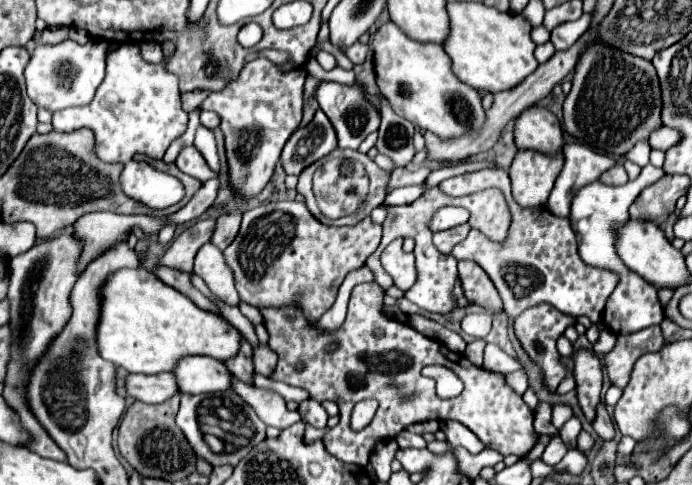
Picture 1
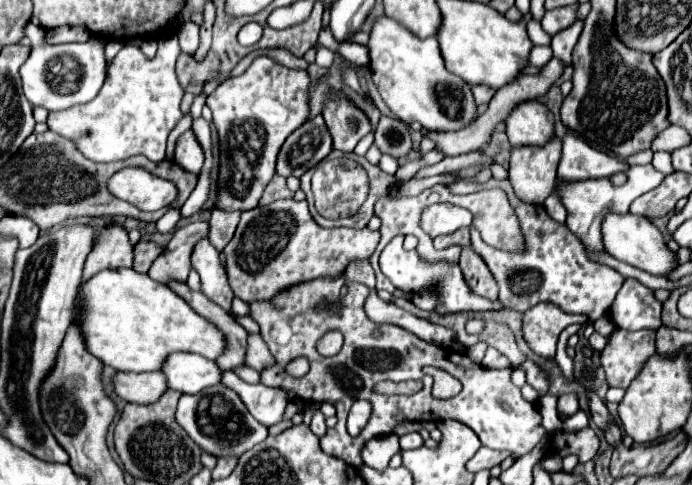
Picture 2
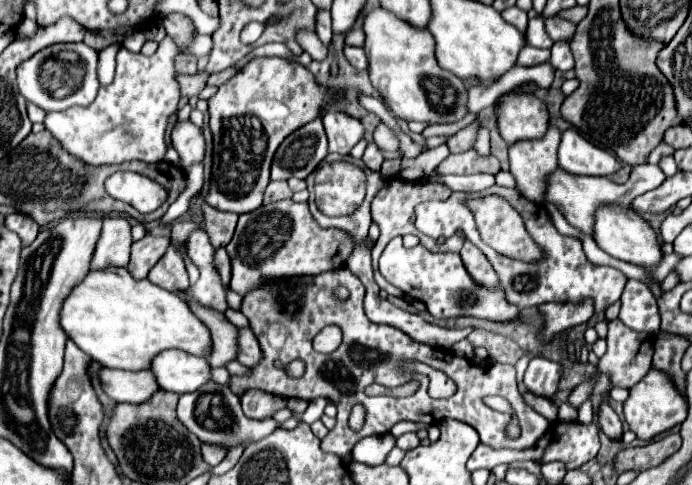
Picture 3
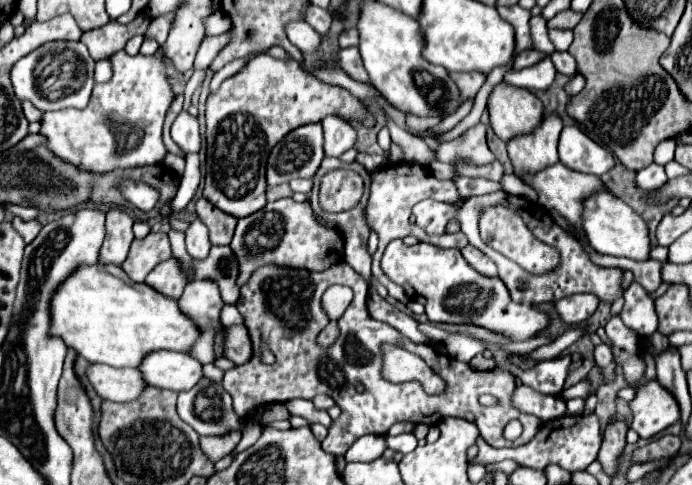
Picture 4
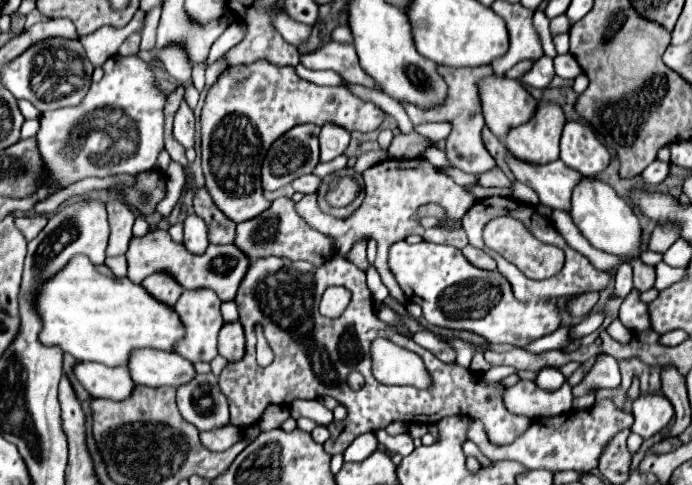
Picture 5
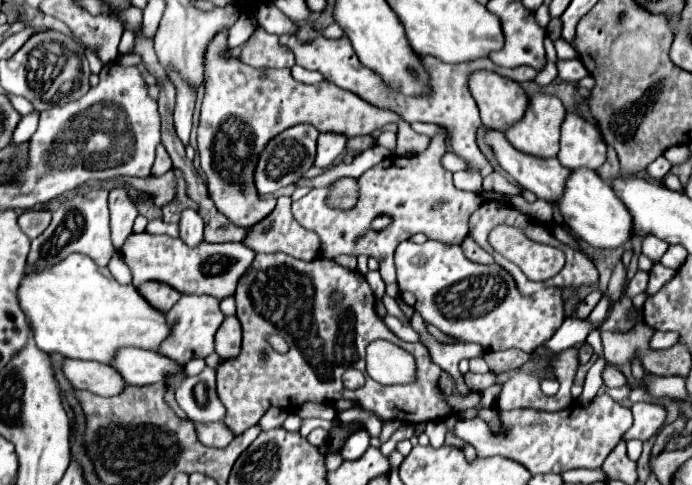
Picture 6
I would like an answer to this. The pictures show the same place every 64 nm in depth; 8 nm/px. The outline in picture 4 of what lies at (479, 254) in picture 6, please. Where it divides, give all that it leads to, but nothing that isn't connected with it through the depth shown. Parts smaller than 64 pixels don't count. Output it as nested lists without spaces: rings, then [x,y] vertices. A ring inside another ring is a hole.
[[[466,246],[466,248],[462,248],[462,256],[464,256],[464,260],[476,270],[476,272],[480,272],[482,276],[498,276],[498,272],[496,272],[496,264],[484,254],[484,252],[480,252],[478,248],[474,248],[474,246]]]

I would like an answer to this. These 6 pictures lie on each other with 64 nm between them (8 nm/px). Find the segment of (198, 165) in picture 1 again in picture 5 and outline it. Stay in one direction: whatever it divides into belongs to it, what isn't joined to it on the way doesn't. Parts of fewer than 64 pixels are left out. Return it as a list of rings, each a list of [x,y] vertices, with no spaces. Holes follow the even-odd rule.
[[[182,102],[180,110],[176,112],[176,118],[174,118],[174,138],[184,148],[194,148],[194,142],[196,142],[196,122],[194,122],[194,112],[188,108],[186,102]]]

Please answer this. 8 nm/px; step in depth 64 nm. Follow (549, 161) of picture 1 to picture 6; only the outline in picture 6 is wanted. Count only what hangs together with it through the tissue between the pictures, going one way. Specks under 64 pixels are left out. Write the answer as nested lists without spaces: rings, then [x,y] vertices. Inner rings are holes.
[[[534,94],[526,116],[506,132],[508,142],[530,156],[554,158],[564,116],[566,110],[556,96]]]

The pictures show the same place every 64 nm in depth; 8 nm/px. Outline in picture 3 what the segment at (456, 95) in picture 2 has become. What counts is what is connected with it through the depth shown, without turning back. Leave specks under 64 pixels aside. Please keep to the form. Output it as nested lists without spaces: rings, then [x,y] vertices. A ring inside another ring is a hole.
[[[378,8],[364,20],[368,72],[372,86],[380,92],[384,104],[396,118],[406,122],[420,120],[426,124],[454,124],[468,114],[468,88],[464,80],[440,68],[434,58],[436,42],[428,30],[418,30],[392,12]]]

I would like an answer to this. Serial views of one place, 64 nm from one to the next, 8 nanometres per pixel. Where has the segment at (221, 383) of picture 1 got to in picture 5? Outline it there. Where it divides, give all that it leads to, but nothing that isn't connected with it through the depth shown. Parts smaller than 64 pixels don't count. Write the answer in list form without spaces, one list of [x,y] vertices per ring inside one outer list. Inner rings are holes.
[[[136,350],[130,356],[128,370],[136,384],[144,386],[184,386],[194,376],[194,364],[176,352]]]

